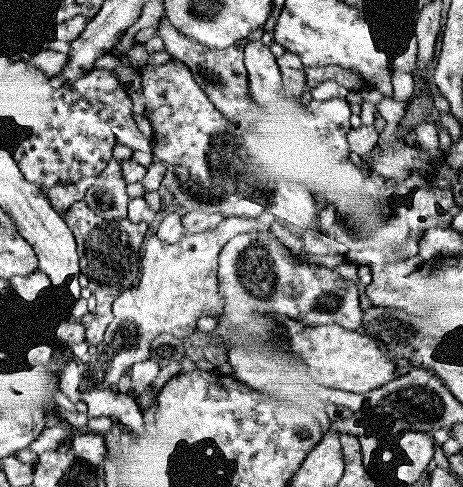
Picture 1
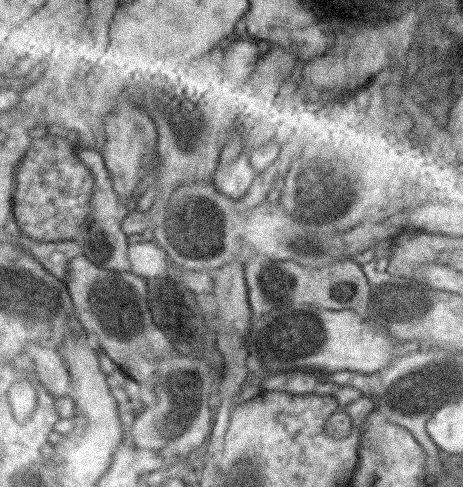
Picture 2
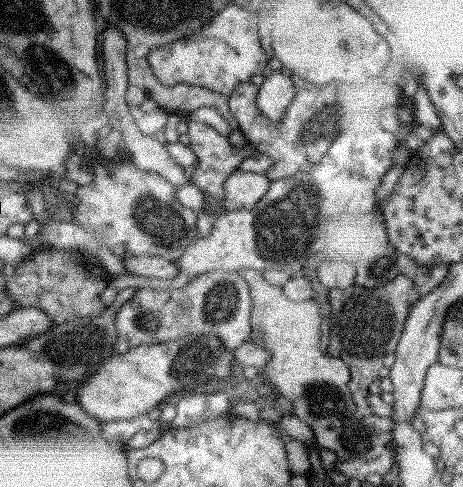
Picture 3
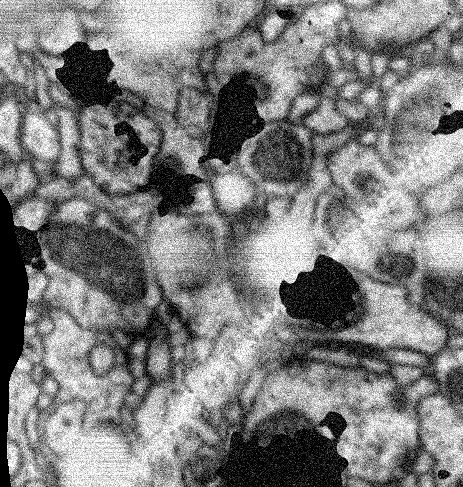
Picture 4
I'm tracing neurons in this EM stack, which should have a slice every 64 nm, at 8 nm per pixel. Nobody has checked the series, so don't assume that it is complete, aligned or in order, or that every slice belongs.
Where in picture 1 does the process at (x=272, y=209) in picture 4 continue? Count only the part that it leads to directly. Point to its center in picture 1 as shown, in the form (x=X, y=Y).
(x=170, y=230)

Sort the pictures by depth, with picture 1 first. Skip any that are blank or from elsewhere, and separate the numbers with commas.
1, 3, 2, 4

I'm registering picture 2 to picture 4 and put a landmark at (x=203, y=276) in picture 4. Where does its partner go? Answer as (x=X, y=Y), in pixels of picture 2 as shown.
(x=128, y=323)

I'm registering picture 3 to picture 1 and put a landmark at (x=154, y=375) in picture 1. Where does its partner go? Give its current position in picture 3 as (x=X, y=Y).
(x=292, y=432)

